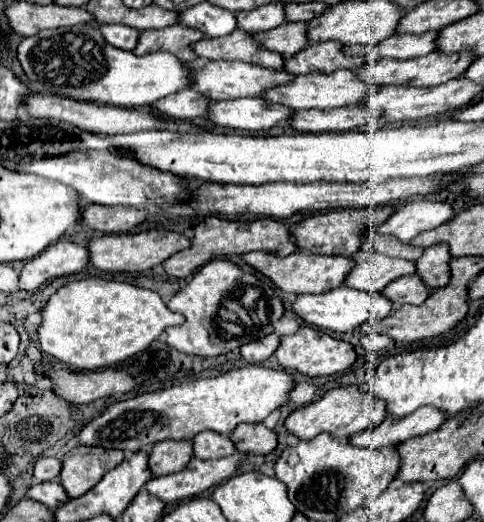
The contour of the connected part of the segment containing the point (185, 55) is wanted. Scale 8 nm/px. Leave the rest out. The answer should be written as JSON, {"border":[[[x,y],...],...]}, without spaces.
{"border":[[[172,25],[168,29],[158,29],[158,31],[142,31],[138,37],[136,49],[132,53],[146,55],[154,51],[166,51],[180,57],[186,63],[192,63],[196,55],[190,49],[190,45],[200,41],[202,37],[204,37],[202,33],[184,25]]]}

